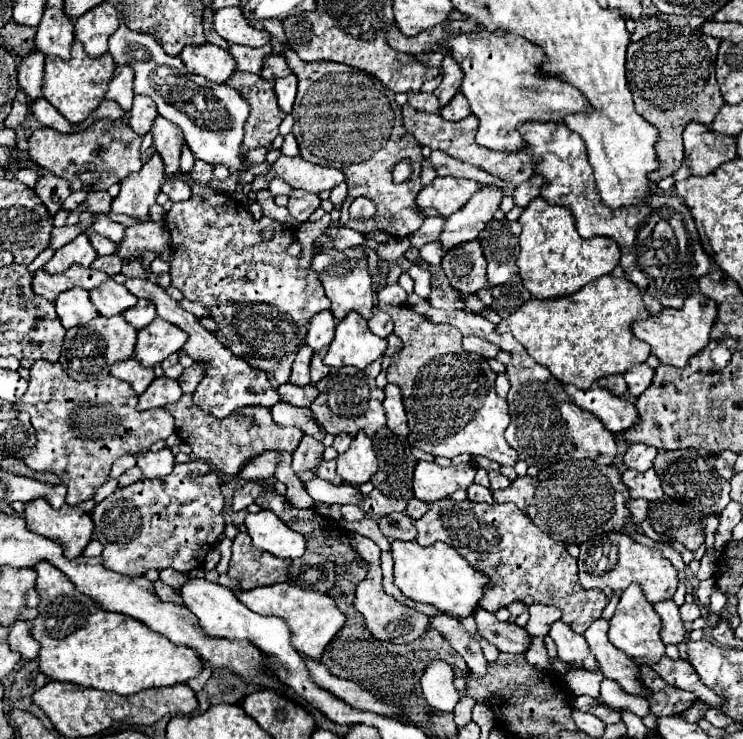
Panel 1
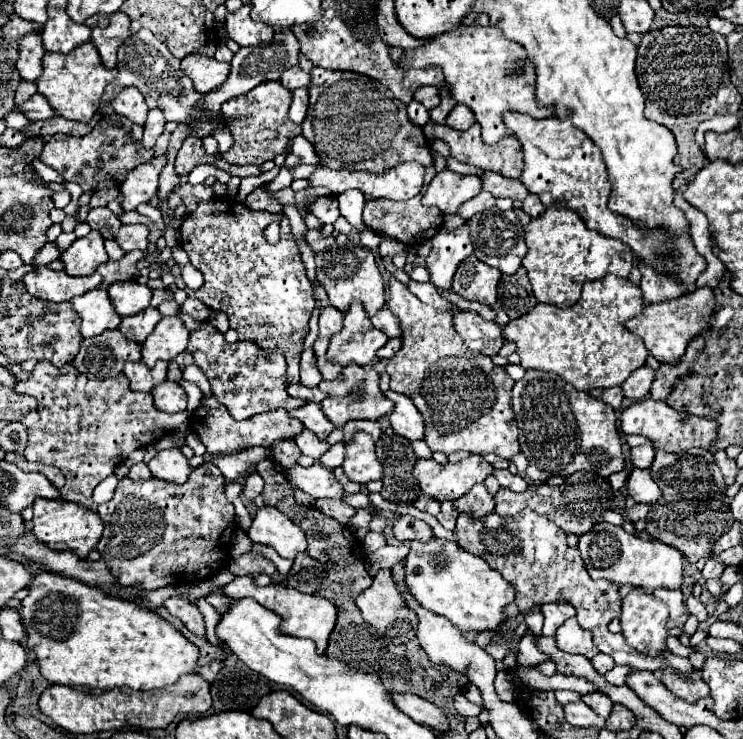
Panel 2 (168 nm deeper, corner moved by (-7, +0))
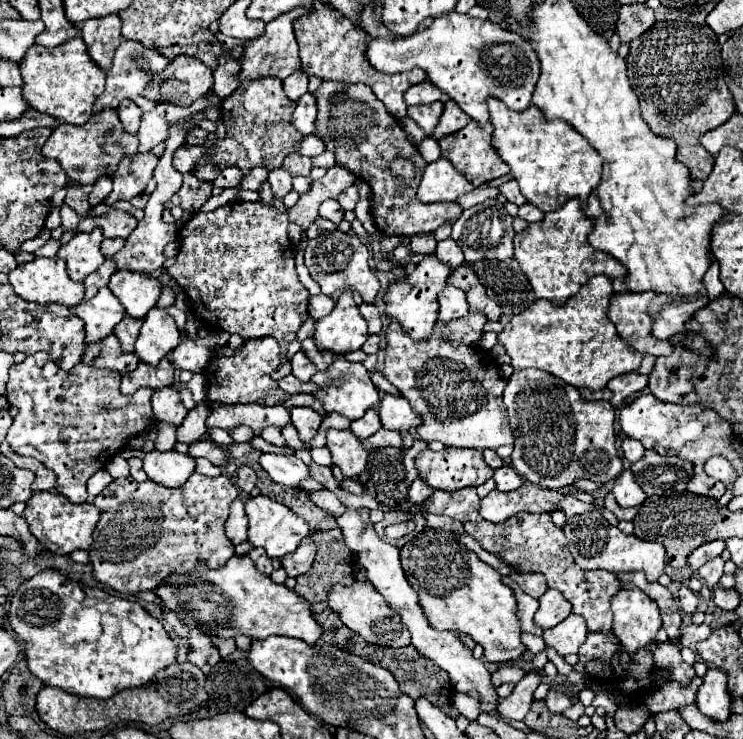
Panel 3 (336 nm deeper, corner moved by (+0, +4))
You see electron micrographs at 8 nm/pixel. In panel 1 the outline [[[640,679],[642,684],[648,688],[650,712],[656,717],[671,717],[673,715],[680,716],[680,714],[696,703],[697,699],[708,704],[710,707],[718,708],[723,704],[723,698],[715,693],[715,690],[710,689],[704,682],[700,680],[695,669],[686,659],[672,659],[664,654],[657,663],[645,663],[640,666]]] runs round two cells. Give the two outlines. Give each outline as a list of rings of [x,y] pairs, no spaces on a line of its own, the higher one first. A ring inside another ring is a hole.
[[[664,654],[657,663],[650,663],[654,672],[669,685],[675,686],[677,689],[689,691],[700,701],[708,704],[710,707],[718,708],[723,704],[723,698],[715,693],[715,690],[710,689],[704,682],[700,680],[695,669],[686,659],[672,659]]]
[[[650,663],[640,666],[640,679],[642,684],[648,688],[650,712],[656,717],[671,717],[680,714],[697,701],[697,697],[689,691],[677,689],[669,685],[654,672]]]

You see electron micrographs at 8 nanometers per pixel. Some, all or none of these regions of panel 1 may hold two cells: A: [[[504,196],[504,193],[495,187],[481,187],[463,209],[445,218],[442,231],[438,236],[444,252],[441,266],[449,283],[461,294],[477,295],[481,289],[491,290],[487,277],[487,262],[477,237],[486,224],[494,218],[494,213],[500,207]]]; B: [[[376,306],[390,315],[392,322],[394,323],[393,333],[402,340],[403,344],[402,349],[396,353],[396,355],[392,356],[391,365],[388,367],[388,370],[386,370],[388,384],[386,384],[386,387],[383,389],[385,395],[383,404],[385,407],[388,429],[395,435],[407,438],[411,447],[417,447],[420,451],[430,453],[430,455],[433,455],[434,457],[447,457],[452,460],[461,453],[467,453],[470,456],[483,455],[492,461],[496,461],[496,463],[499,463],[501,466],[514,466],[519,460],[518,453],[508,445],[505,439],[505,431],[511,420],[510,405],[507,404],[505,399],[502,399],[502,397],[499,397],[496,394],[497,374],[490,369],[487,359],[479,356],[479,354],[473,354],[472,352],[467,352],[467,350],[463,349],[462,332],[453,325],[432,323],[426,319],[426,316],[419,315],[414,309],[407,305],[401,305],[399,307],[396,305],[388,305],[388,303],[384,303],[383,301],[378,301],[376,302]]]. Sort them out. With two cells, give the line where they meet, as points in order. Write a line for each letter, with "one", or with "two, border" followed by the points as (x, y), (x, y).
A: two, border (476, 240), (462, 242), (450, 248), (444, 254)
B: two, border (388, 384), (395, 384), (401, 393), (408, 428), (407, 437)

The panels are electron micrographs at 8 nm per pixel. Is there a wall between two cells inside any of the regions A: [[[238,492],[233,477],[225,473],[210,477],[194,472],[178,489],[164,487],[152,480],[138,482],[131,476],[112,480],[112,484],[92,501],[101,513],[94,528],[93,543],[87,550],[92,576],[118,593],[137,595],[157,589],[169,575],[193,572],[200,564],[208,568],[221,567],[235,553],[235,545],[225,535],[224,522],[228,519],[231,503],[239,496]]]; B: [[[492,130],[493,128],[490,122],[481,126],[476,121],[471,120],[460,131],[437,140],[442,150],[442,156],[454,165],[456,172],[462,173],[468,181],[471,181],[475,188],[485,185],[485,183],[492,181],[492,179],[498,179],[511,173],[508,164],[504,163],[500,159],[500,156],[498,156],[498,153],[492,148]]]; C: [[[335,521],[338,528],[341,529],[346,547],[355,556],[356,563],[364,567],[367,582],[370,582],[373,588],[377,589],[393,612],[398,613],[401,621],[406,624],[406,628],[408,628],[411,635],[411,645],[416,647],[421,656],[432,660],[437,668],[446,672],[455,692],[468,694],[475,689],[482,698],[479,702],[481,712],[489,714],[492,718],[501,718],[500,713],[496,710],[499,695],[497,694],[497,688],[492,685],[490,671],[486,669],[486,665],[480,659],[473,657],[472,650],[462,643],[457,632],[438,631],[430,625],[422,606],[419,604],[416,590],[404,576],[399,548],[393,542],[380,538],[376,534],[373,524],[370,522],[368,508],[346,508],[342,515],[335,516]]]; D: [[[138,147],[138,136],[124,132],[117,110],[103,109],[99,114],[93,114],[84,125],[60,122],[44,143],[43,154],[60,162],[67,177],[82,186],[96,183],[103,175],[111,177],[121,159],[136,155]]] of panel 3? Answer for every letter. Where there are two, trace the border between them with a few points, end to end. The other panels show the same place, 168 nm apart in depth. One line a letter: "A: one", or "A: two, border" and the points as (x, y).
A: one
B: one
C: one
D: one

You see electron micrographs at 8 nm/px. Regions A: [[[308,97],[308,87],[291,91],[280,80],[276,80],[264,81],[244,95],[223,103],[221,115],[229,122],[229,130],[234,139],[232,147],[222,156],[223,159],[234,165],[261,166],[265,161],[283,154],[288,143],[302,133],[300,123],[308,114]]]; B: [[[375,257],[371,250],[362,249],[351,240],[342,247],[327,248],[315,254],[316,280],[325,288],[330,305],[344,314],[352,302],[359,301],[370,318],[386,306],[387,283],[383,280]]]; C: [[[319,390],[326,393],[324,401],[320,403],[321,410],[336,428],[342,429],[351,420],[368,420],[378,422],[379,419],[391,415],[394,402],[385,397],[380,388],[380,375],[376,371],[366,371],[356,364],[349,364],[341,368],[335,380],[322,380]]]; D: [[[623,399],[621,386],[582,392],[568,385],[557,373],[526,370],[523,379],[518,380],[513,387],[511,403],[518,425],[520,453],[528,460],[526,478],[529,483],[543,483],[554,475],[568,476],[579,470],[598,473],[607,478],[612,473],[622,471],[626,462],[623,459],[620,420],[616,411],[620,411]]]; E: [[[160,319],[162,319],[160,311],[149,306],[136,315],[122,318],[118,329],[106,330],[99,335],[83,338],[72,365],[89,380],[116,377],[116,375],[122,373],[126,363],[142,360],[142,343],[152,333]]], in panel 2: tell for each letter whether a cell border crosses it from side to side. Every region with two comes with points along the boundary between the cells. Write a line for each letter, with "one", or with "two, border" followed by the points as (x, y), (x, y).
A: two, border (292, 91), (287, 115), (299, 124)
B: one
C: one
D: two, border (587, 393), (598, 400), (606, 402), (615, 411)
E: two, border (118, 327), (124, 336), (141, 344)

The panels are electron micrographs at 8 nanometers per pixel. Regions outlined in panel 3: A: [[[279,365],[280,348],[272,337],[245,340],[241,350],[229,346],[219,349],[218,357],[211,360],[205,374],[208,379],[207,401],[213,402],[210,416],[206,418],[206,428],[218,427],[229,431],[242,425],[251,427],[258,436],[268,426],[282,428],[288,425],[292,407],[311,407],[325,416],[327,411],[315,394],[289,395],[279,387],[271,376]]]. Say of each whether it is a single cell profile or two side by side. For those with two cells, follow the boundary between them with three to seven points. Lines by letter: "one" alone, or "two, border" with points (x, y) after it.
A: two, border (213, 404), (216, 402), (227, 404), (282, 404), (288, 410)

